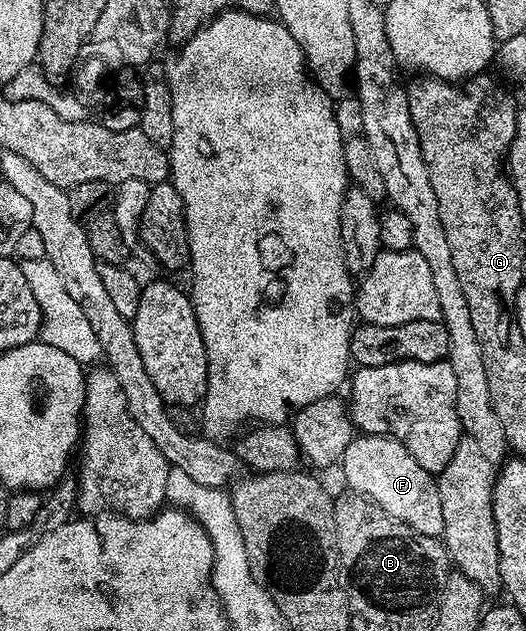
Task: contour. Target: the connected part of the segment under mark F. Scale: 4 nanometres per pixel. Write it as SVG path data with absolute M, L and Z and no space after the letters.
M357 434L350 445L346 445L343 467L349 492L364 495L374 505L390 513L390 517L410 525L410 529L418 529L418 533L443 536L442 497L438 497L437 476L422 469L422 465L410 457L406 445L391 435Z

